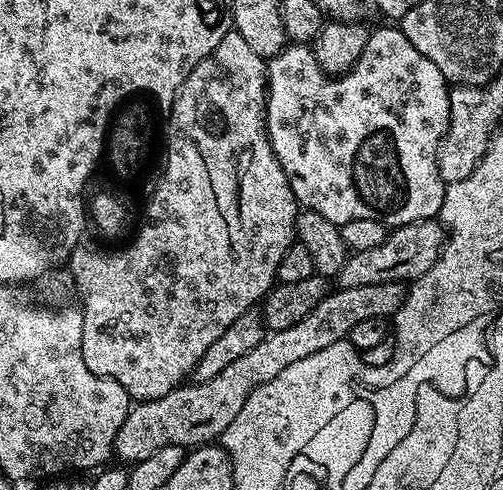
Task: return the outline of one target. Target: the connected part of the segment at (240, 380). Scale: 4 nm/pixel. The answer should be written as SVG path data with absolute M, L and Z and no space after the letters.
M402 281L369 283L366 287L336 288L328 292L327 297L321 299L309 315L305 315L305 319L297 319L297 323L293 323L293 327L285 327L285 331L268 332L263 341L253 347L253 351L229 363L229 367L225 367L225 371L220 371L214 379L208 379L205 383L184 383L178 389L169 391L169 395L161 395L161 399L132 404L125 415L125 423L121 423L121 431L117 431L114 456L126 463L134 463L149 459L149 455L153 455L153 451L161 451L161 447L198 447L218 442L225 427L237 419L245 399L249 399L257 386L281 375L285 367L293 367L297 359L317 355L317 351L324 347L347 340L349 331L353 331L354 325L364 319L394 318L404 296L405 285Z

